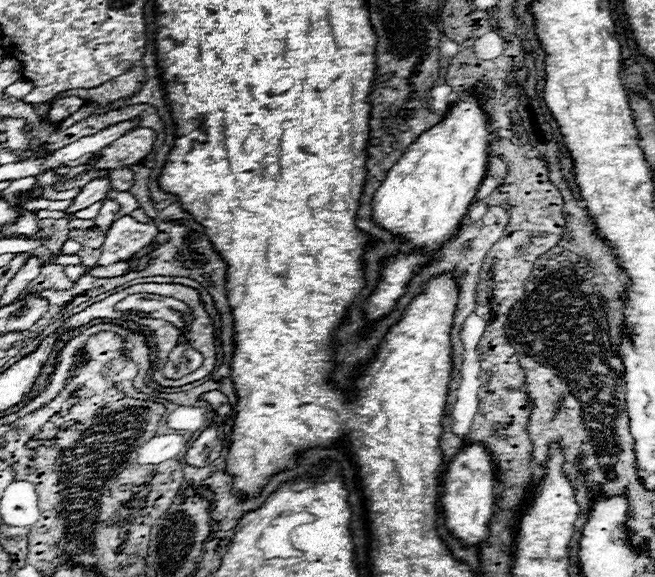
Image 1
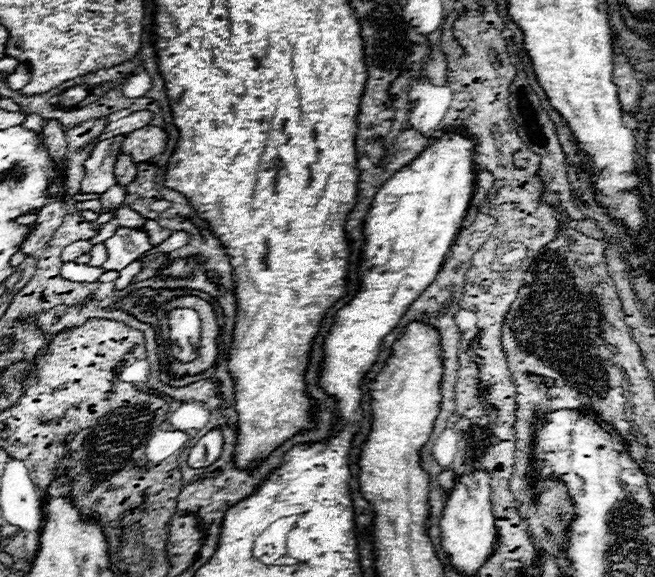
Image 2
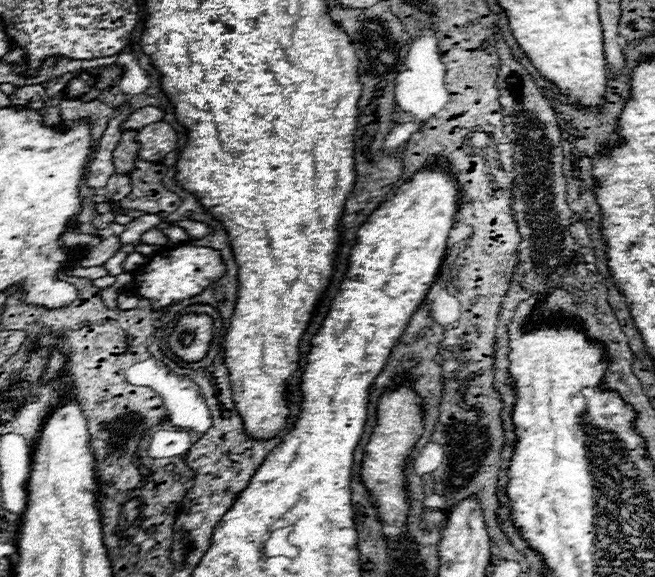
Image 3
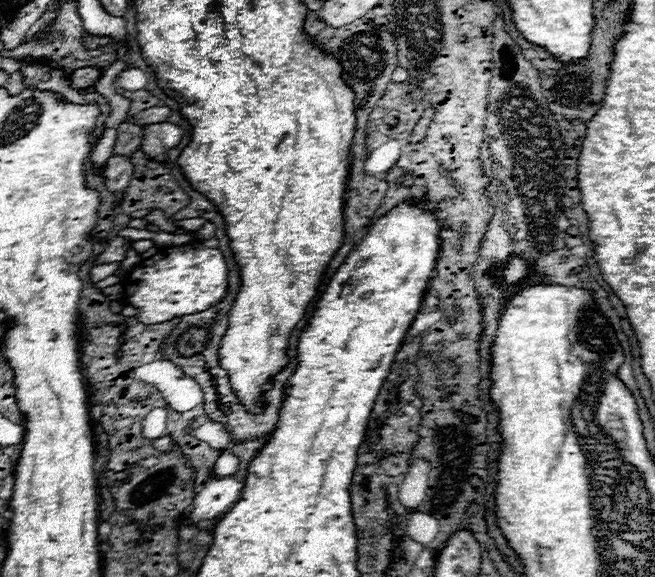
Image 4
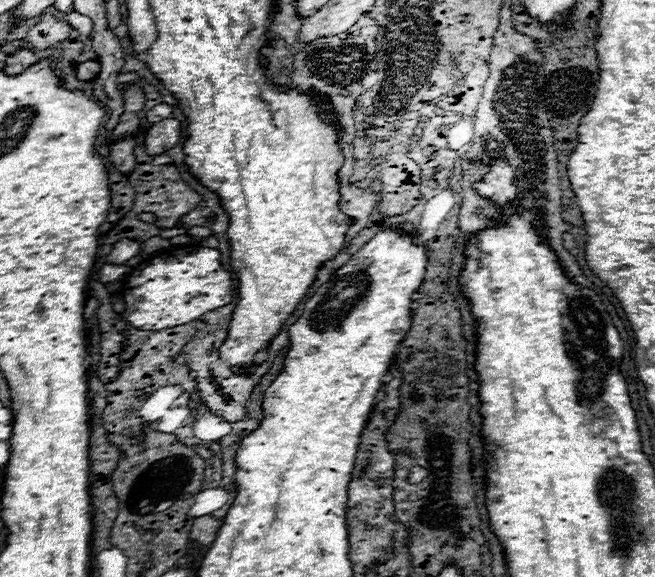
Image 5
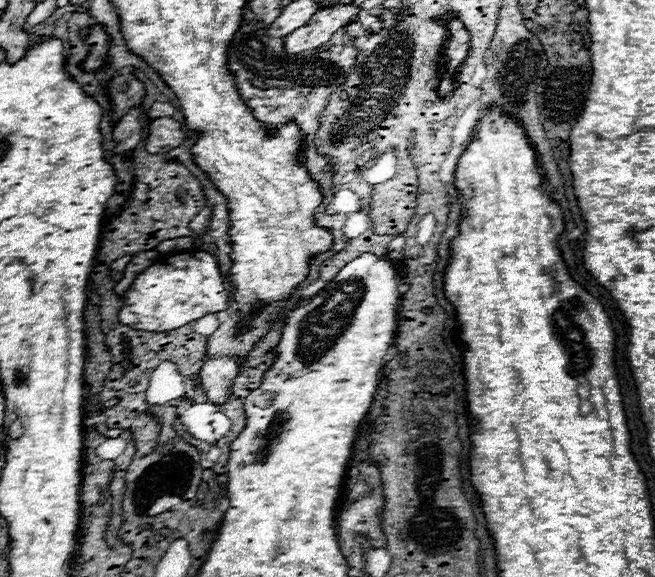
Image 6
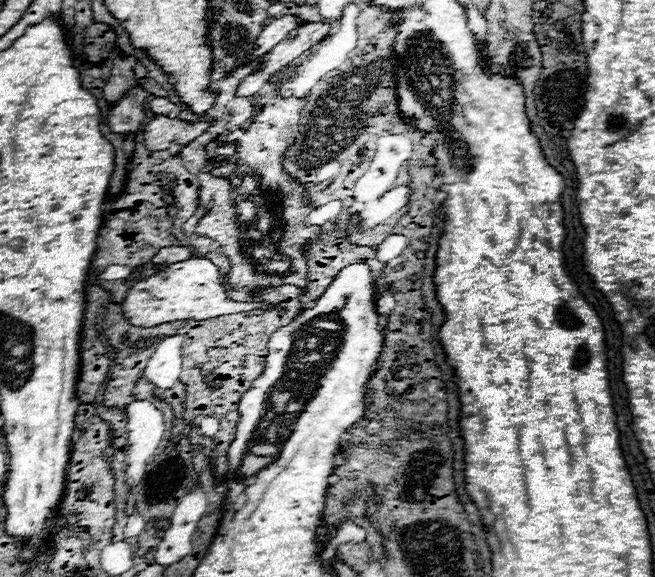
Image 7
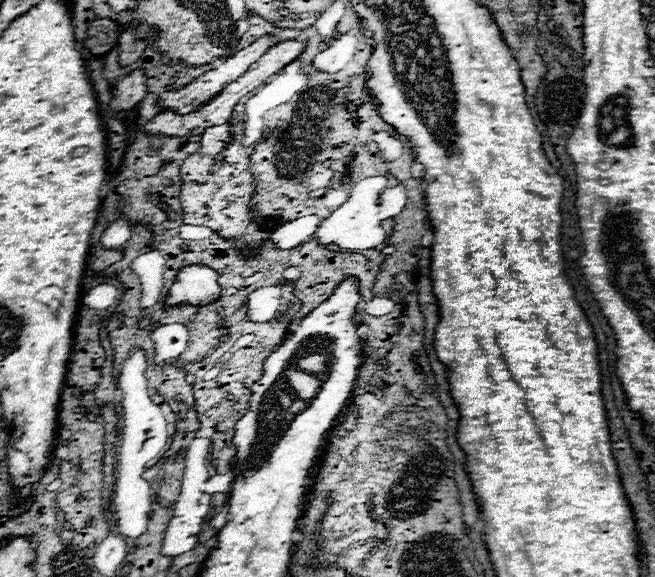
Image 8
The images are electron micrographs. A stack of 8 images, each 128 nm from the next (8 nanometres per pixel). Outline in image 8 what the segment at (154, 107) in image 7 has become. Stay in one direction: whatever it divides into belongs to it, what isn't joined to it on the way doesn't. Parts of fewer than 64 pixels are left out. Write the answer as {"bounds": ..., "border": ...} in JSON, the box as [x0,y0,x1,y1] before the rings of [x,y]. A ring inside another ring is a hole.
{"bounds":[160,38,272,114],"border":[[[268,38],[256,40],[248,48],[226,58],[216,68],[194,78],[190,84],[186,84],[178,90],[162,92],[160,106],[166,110],[178,110],[178,114],[188,114],[190,110],[196,110],[200,104],[204,104],[214,94],[218,94],[218,90],[222,90],[222,86],[228,86],[230,82],[234,82],[234,78],[238,78],[242,72],[246,72],[246,66],[250,66],[250,62],[256,62],[262,54],[266,54],[266,50],[270,50],[270,46],[272,44]]]}

